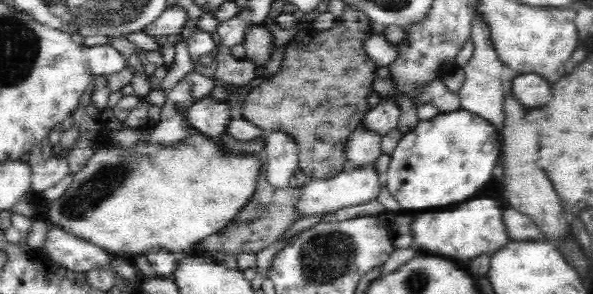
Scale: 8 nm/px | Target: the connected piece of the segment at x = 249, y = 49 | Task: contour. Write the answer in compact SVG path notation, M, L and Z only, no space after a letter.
M250 24L244 30L242 42L246 49L245 56L252 60L256 67L265 67L271 62L271 54L275 50L272 33L269 28L262 25Z

